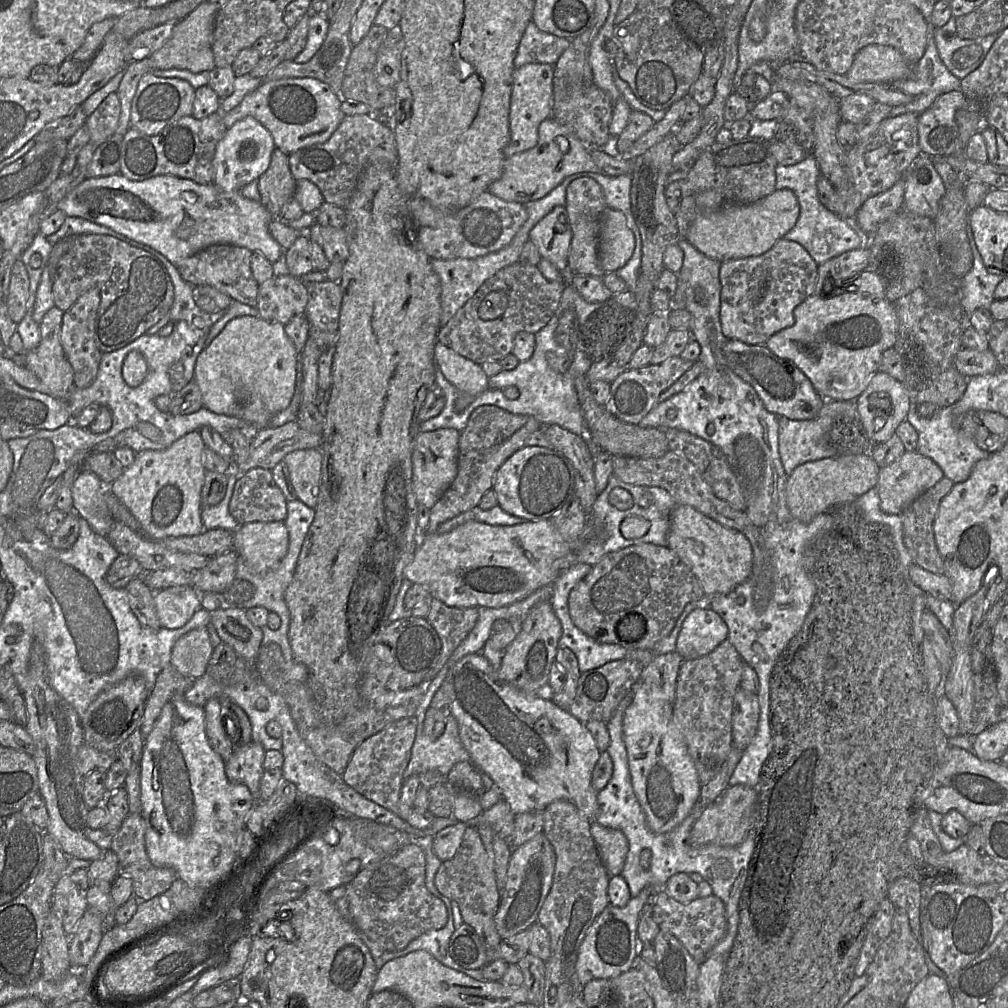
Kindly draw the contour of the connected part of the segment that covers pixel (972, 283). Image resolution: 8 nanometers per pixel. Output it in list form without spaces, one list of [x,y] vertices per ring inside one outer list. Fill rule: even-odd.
[[[967,225],[966,232],[973,254],[973,265],[960,283],[960,305],[965,317],[976,309],[989,309],[995,300],[994,290],[1003,279],[1002,276],[989,273],[986,270],[969,225]]]

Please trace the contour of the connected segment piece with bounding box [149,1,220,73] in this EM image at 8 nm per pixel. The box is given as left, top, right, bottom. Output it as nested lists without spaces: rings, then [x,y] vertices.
[[[209,1],[199,4],[173,27],[171,37],[161,48],[149,55],[154,69],[185,69],[194,73],[211,71],[215,65],[212,52],[215,18],[220,7]]]

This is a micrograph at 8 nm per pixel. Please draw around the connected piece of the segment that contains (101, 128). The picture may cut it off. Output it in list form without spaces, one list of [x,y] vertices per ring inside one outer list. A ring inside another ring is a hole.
[[[116,92],[110,93],[87,117],[86,126],[90,142],[100,145],[117,130],[121,114],[121,104]]]

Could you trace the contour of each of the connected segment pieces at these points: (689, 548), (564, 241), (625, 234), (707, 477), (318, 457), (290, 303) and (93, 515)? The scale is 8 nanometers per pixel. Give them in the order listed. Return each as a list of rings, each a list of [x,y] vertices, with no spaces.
[[[677,504],[671,512],[667,547],[675,552],[698,578],[704,597],[728,594],[739,584],[743,583],[752,571],[753,552],[751,543],[745,534],[742,531],[719,524],[686,504]]]
[[[556,206],[530,231],[529,240],[537,247],[541,258],[550,261],[558,270],[568,272],[568,254],[572,240],[572,229],[565,206]]]
[[[607,207],[601,216],[598,257],[603,270],[615,272],[623,267],[635,250],[635,236],[623,212]]]
[[[659,427],[658,429],[665,434],[670,451],[683,454],[692,462],[717,498],[727,502],[736,511],[744,511],[745,498],[741,486],[723,452],[717,446],[683,430],[668,427]]]
[[[300,449],[288,453],[282,460],[285,464],[297,498],[308,507],[316,509],[322,472],[322,454],[320,449]]]
[[[291,274],[273,276],[258,285],[259,317],[287,324],[294,316],[303,314],[308,301],[305,284]]]
[[[82,469],[71,488],[73,510],[103,537],[107,537],[114,522],[105,501],[107,487],[95,473]]]

